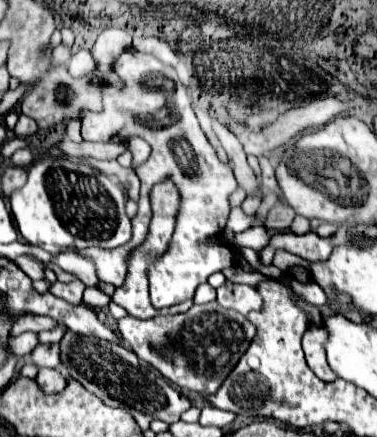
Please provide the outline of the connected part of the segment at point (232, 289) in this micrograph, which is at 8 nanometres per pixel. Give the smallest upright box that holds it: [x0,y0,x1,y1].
[217,283,263,315]

